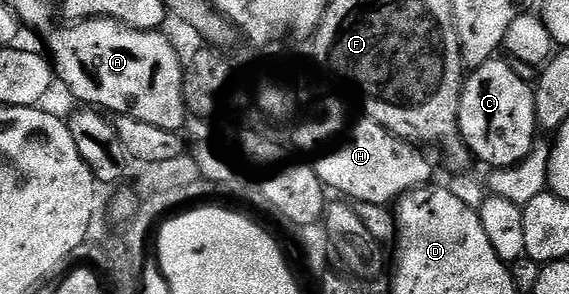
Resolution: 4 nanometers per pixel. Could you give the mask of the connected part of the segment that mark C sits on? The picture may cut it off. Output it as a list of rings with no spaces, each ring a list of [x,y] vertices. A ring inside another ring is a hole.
[[[492,58],[466,77],[463,93],[459,99],[459,135],[462,136],[468,153],[492,169],[513,167],[520,164],[532,153],[537,143],[535,119],[535,94],[532,85],[517,78],[506,59]]]

